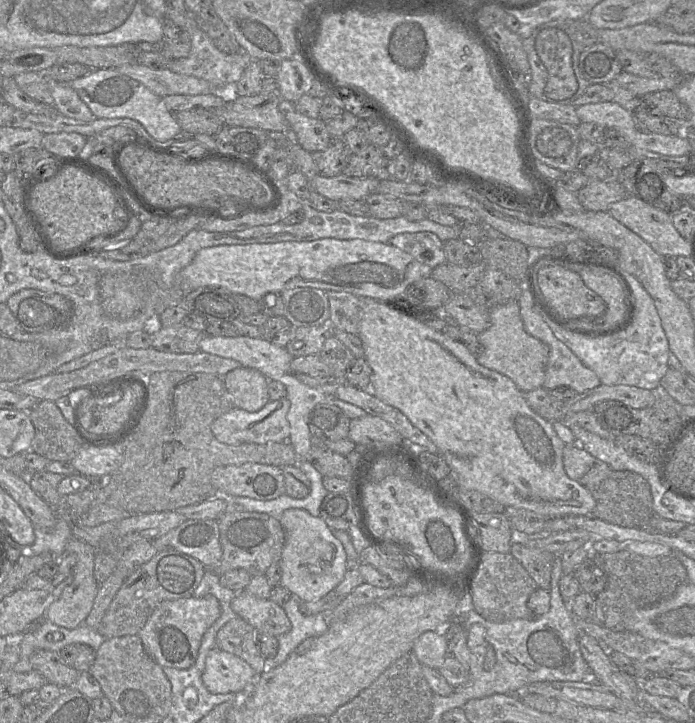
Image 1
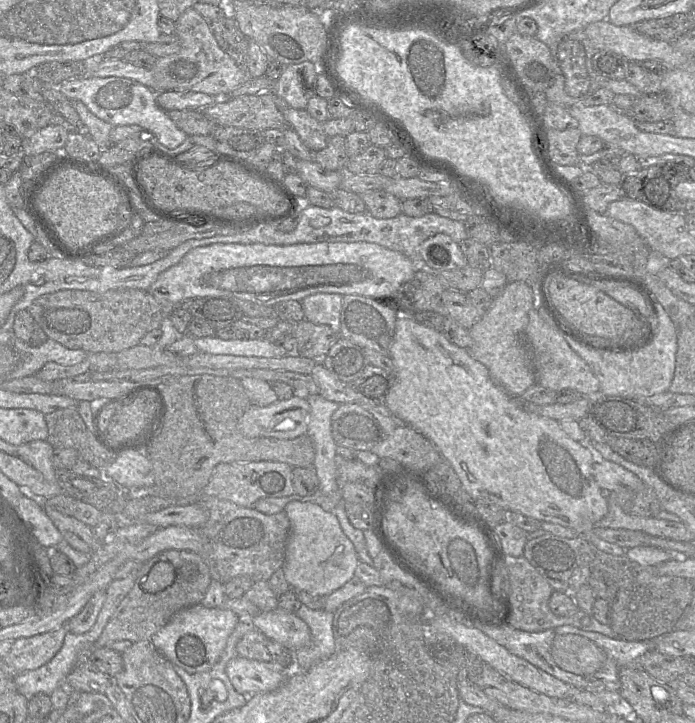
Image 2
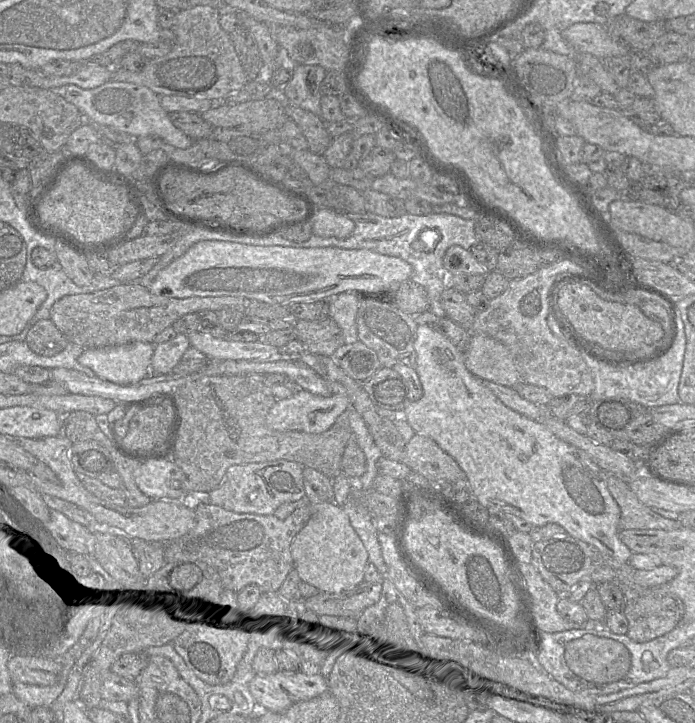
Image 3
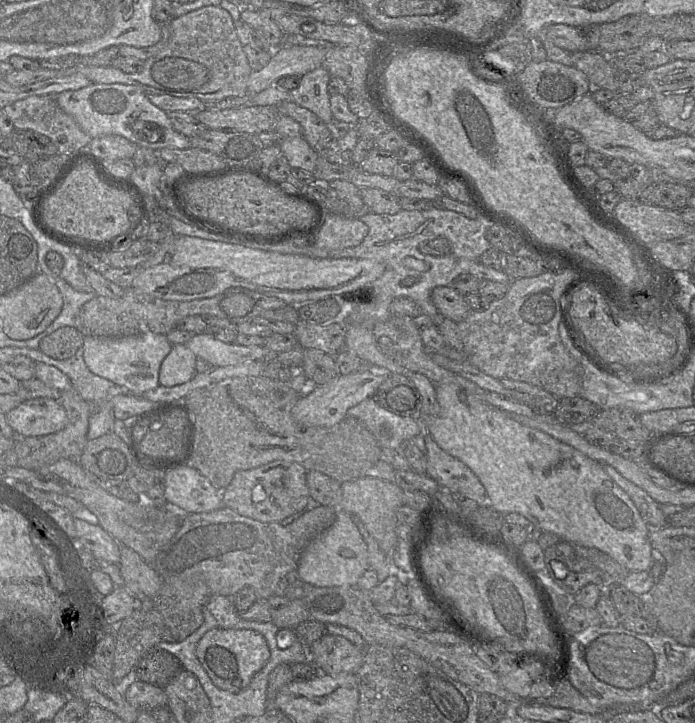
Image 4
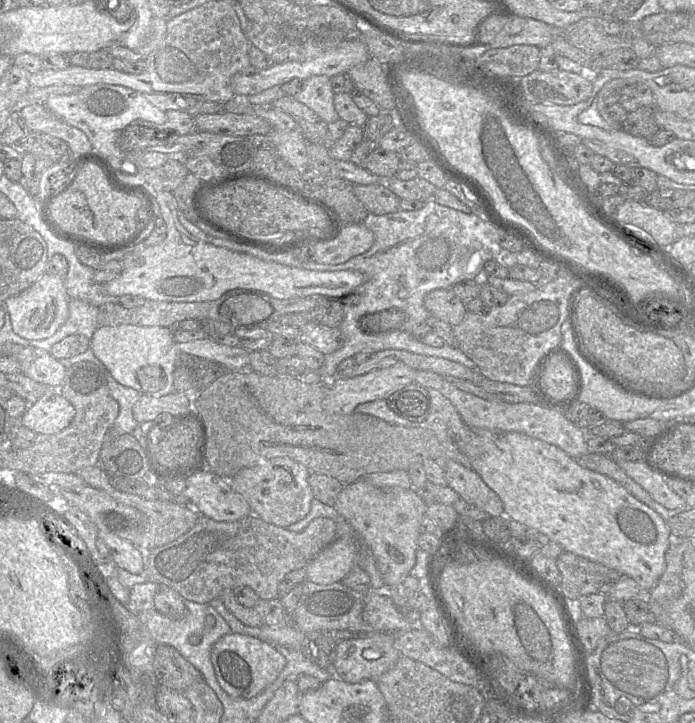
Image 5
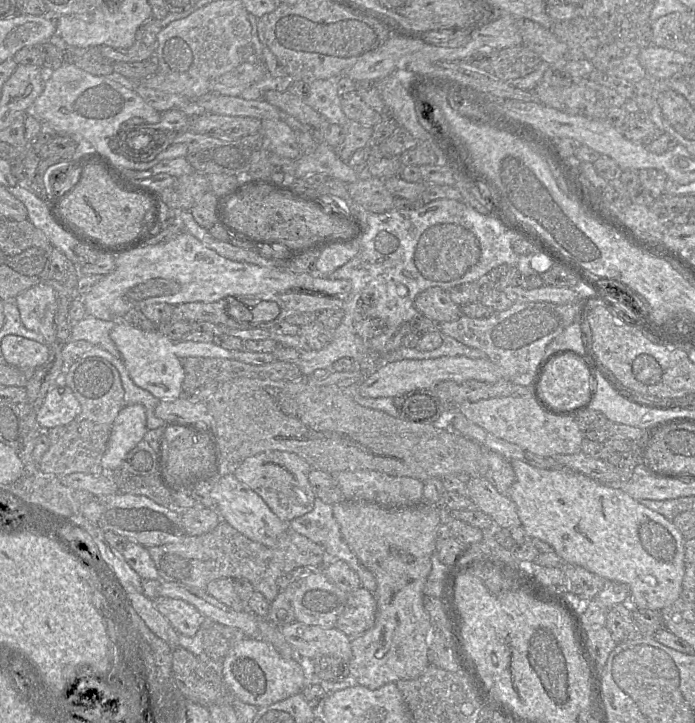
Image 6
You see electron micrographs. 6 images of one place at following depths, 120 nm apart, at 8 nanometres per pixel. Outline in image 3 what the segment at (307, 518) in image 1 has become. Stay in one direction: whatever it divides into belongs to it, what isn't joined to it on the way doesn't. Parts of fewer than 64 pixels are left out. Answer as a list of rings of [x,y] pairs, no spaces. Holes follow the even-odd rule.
[[[334,502],[310,503],[312,515],[291,542],[294,570],[301,581],[321,592],[340,593],[363,582],[367,550],[344,509]]]

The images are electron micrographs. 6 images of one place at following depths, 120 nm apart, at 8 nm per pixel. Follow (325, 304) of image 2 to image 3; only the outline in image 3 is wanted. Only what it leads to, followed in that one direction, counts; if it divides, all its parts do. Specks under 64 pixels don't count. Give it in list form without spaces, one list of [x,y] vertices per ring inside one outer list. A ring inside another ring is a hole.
[[[343,292],[328,301],[329,317],[341,328],[344,342],[352,344],[359,341],[356,317],[360,299],[352,292]]]

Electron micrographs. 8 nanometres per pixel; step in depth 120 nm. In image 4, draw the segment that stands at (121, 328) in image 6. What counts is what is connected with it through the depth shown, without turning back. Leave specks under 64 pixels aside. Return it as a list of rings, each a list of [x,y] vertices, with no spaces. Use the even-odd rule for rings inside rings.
[[[144,333],[125,337],[85,336],[83,359],[95,375],[127,389],[134,395],[142,395],[160,385],[159,371],[172,344],[164,334]]]

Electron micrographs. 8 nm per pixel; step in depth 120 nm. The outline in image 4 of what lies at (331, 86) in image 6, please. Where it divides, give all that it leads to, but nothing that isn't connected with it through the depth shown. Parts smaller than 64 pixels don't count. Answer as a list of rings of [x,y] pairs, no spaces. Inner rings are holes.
[[[320,67],[304,74],[299,86],[290,91],[292,101],[312,111],[326,124],[333,119],[327,90],[330,78],[330,74]]]

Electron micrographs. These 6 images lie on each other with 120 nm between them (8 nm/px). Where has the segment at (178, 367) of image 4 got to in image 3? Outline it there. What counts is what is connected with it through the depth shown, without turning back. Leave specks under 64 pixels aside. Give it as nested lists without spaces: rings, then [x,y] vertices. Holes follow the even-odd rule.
[[[181,333],[168,342],[155,345],[149,375],[169,374],[190,346],[189,337]]]

